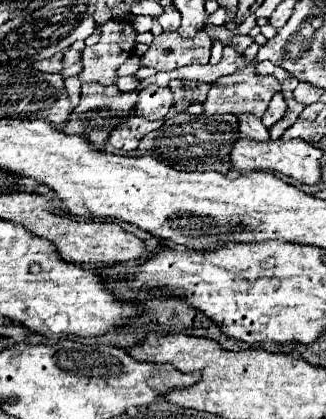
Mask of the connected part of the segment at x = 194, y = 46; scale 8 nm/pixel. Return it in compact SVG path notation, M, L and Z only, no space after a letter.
M163 32L141 56L141 66L175 70L185 64L205 64L209 62L209 50L211 40L207 32L199 32L195 38L181 38L177 32Z

